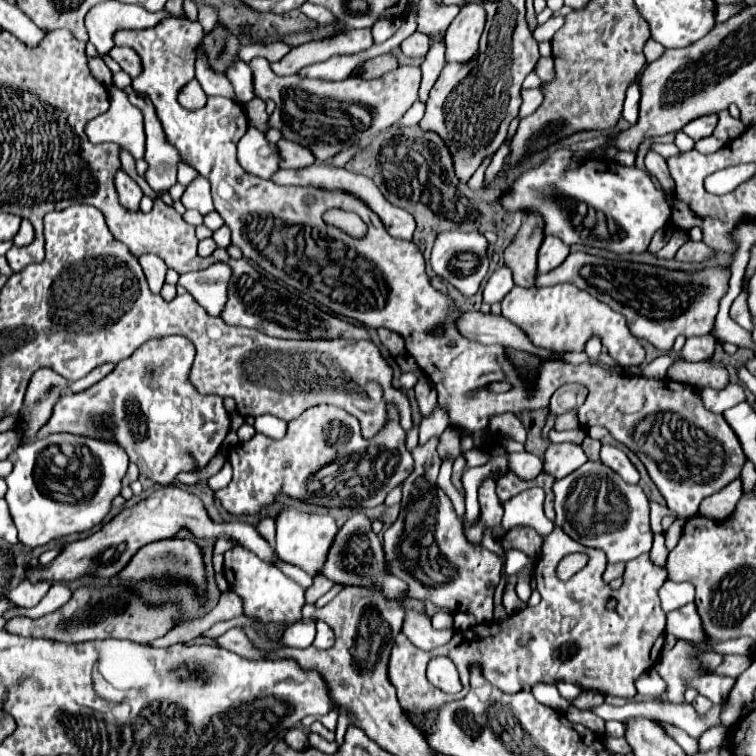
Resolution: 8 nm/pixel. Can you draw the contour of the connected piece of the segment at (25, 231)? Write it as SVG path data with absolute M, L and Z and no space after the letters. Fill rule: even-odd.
M24 219L24 221L20 223L18 235L14 237L14 245L16 245L16 247L24 247L24 245L30 245L32 241L34 241L34 229L32 229L32 225Z

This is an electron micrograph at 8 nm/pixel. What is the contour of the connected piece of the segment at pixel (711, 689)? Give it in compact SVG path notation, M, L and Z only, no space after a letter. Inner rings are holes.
M704 675L691 681L688 688L696 689L700 695L708 697L712 703L722 703L726 699L726 695L730 693L732 685L734 685L732 677Z

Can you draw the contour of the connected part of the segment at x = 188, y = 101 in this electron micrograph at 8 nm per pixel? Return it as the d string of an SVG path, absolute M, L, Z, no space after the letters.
M192 79L188 85L182 87L178 99L188 111L196 111L196 109L206 105L206 93L202 91L202 87L200 87L200 83L196 79Z

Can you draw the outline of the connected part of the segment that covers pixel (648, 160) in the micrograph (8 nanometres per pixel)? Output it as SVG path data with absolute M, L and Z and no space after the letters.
M649 151L644 159L647 172L657 178L665 192L673 192L675 188L674 180L670 175L666 159L654 151Z

